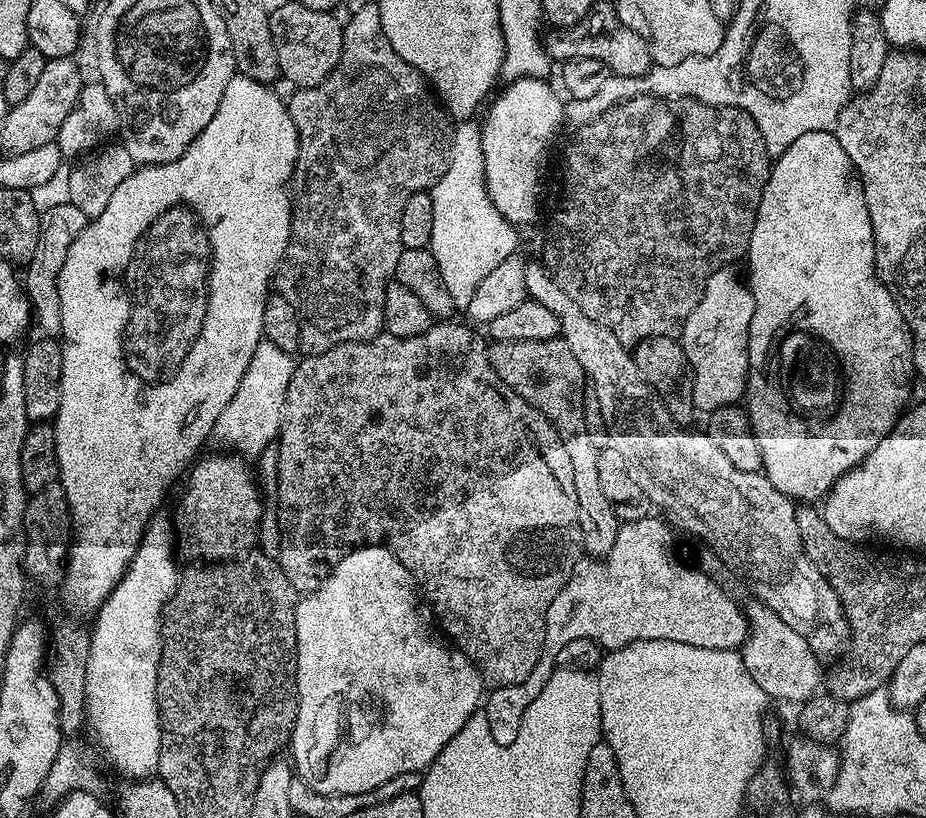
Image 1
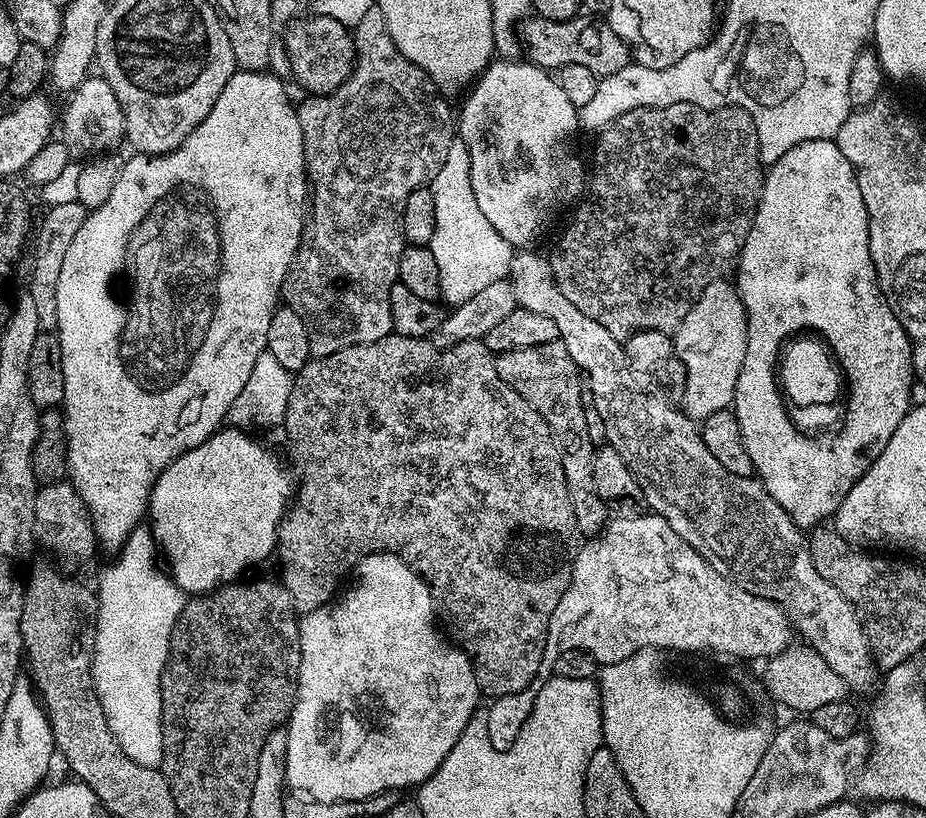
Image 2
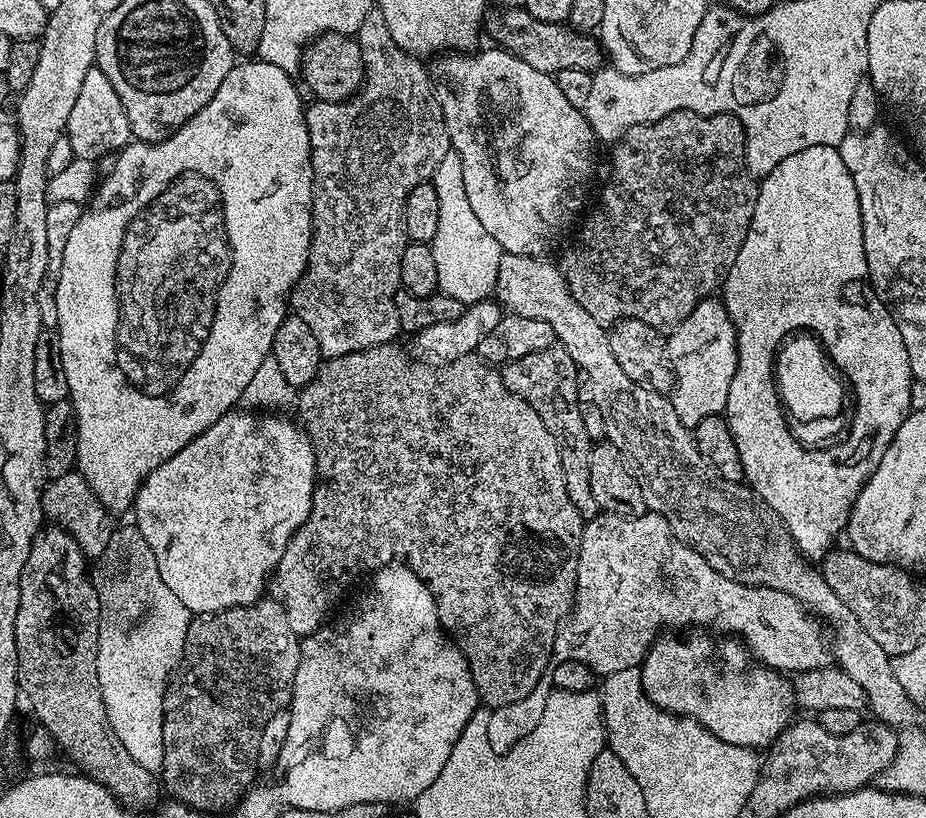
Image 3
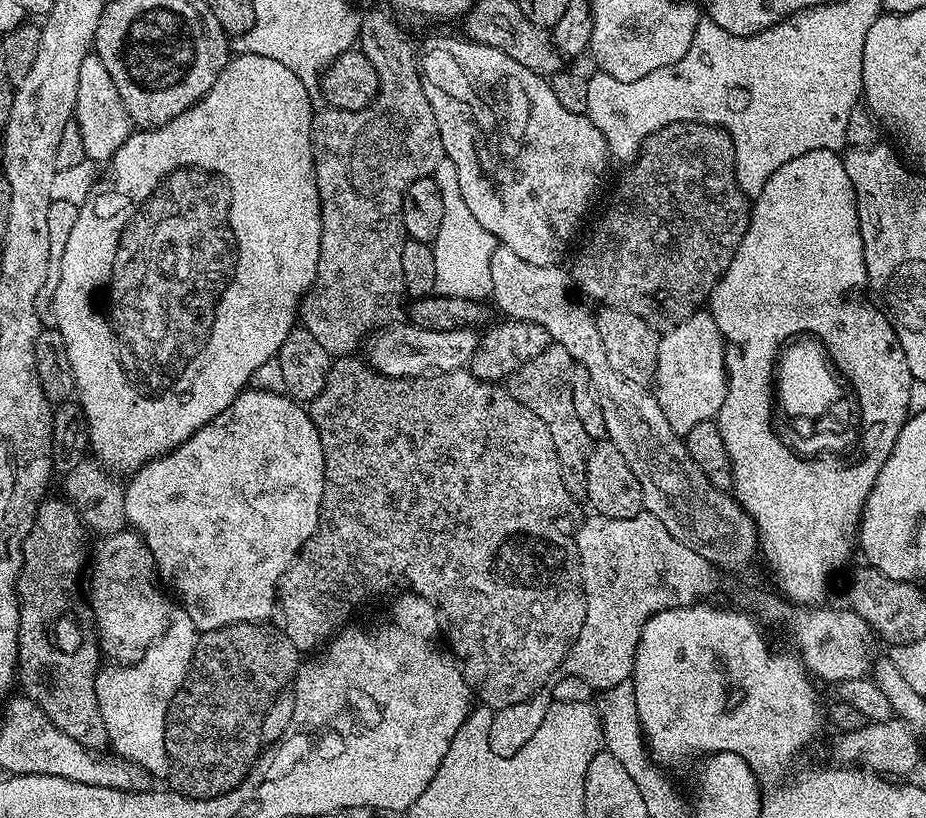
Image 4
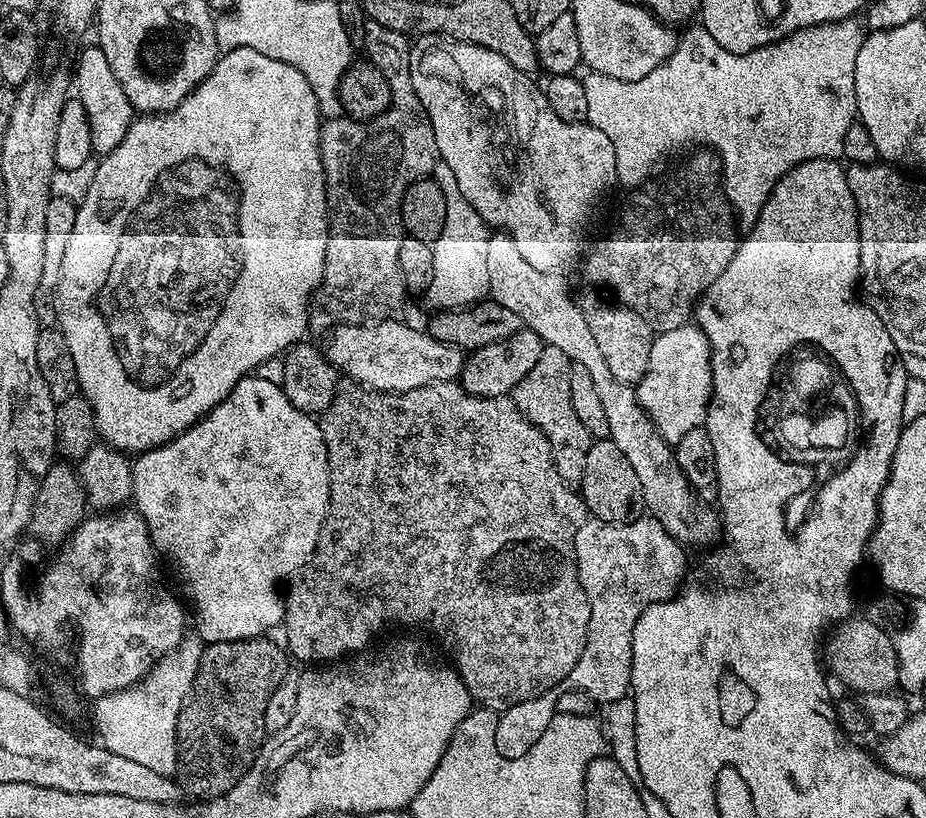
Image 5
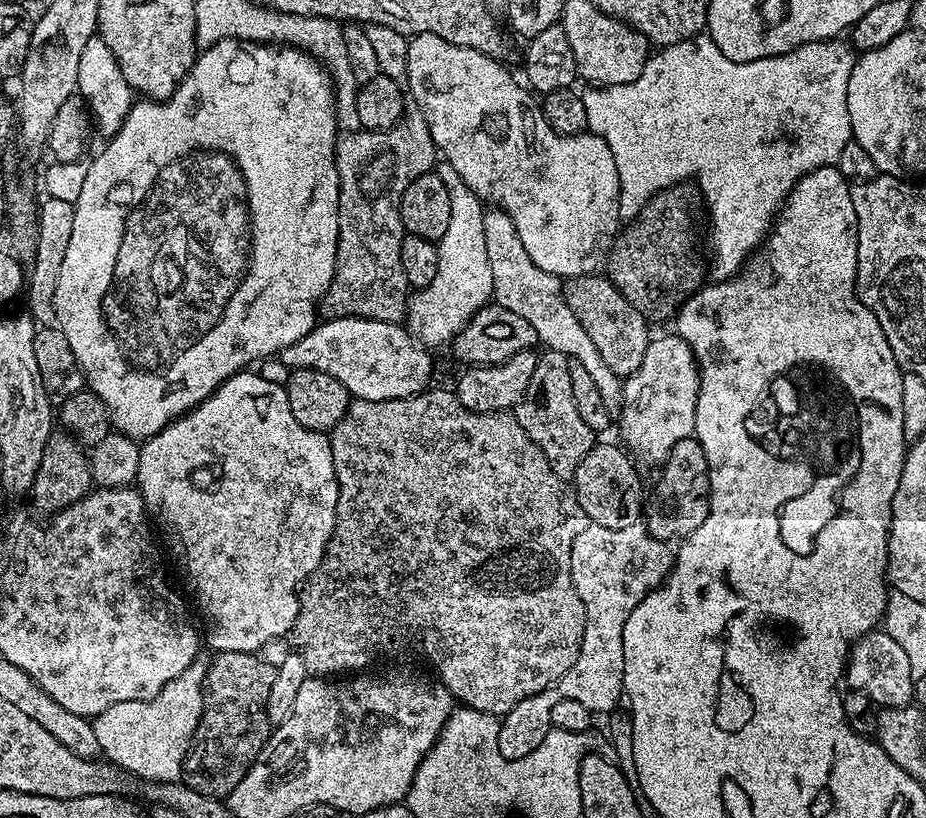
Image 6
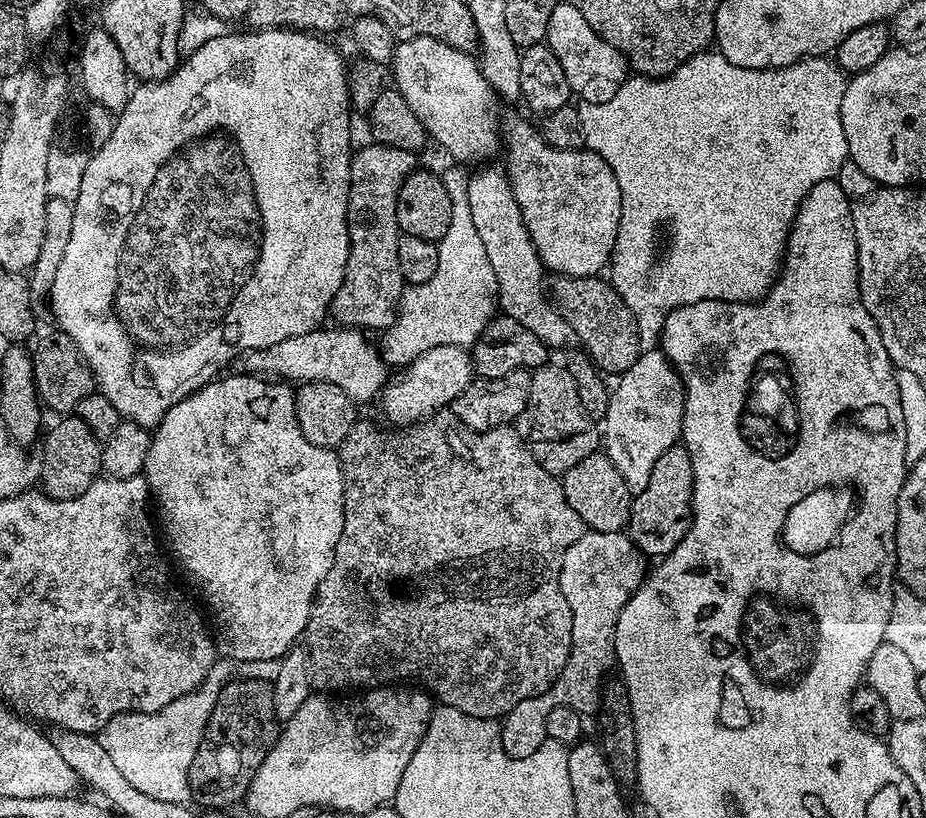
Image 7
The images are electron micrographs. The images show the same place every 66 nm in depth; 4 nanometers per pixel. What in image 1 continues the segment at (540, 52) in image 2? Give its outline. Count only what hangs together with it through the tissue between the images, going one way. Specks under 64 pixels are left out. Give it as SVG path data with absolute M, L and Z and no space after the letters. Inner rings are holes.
M597 3L586 18L563 30L549 31L546 47L549 56L556 62L570 60L598 60L609 73L618 76L645 76L653 67L652 51L641 33L630 30L616 13L615 3Z

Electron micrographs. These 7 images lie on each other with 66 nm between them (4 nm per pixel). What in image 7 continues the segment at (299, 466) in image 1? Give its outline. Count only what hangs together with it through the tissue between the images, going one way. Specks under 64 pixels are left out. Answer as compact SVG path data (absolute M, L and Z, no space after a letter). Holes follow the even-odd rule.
M441 410L436 415L428 417L427 420L421 420L418 424L405 427L403 430L392 431L396 432L379 432L372 424L357 422L350 430L350 434L346 434L346 438L340 443L338 455L340 457L340 469L344 475L344 525L342 526L342 538L336 547L334 562L330 566L326 578L322 578L322 582L316 591L316 598L312 602L312 617L308 622L308 626L322 626L324 628L324 632L322 632L324 638L326 638L326 626L332 628L332 634L328 632L328 638L348 638L348 634L374 634L376 638L380 636L384 640L384 646L388 646L390 652L398 652L398 646L428 646L427 691L443 707L462 710L462 714L470 714L474 718L499 721L507 716L510 710L514 710L514 706L518 706L518 702L522 702L526 698L541 696L543 692L551 688L553 682L562 674L562 670L570 658L572 653L572 611L560 589L560 567L562 566L564 551L570 546L574 546L574 542L578 542L578 538L582 538L582 534L586 530L584 523L582 518L578 518L578 514L574 514L574 506L570 506L570 502L566 502L566 494L564 493L561 477L555 472L548 472L536 461L534 454L530 454L530 450L524 445L524 437L518 435L515 427L505 426L503 428L491 428L485 432L475 432L466 427L451 410Z

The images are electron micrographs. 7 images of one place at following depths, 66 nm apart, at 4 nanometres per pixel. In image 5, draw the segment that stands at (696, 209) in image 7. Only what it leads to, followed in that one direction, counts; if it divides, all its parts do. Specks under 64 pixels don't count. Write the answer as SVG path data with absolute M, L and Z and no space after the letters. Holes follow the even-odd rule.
M849 18L838 20L834 24L815 24L809 28L798 30L785 40L779 40L777 44L767 44L761 48L756 48L753 52L743 52L734 54L714 42L714 38L702 26L696 28L685 27L682 35L677 39L676 48L670 54L670 58L662 66L650 70L646 78L637 80L619 80L603 76L597 72L589 71L583 77L584 89L586 90L586 110L588 111L587 123L593 124L606 138L610 138L610 143L614 146L614 162L616 163L616 179L622 185L636 190L645 182L653 179L652 171L667 158L671 152L676 152L679 148L691 149L693 146L707 146L718 157L718 163L722 169L722 187L724 197L732 205L739 223L744 226L755 224L762 206L770 198L774 186L794 166L802 162L811 160L834 160L842 153L842 142L846 138L846 130L857 119L856 99L854 98L854 62L858 62L858 50L862 50L862 42L866 35L866 28L863 23L859 24L859 19Z

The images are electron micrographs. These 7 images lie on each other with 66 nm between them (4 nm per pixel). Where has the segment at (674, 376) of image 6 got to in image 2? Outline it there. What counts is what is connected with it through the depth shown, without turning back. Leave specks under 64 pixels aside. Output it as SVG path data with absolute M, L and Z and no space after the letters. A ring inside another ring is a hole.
M728 278L710 282L710 286L706 286L706 290L702 290L700 299L694 302L690 314L686 314L686 318L682 318L682 322L676 327L674 333L676 353L684 367L682 411L688 415L689 420L702 422L710 414L718 414L718 410L731 405L736 396L738 374L742 370L742 358L746 358L747 337L748 319L746 310L742 306L742 298L736 293L735 283Z

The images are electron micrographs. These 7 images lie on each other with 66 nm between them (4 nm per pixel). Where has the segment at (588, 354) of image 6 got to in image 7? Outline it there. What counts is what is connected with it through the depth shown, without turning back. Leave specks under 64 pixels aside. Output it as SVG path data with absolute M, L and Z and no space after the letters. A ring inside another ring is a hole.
M503 167L484 168L481 172L471 173L468 176L468 201L470 215L474 217L474 226L482 237L482 246L486 246L486 258L490 258L490 266L494 266L499 311L503 315L514 318L514 322L522 322L522 326L526 326L526 330L534 333L542 343L548 345L549 349L556 350L560 347L563 349L571 345L574 340L572 327L570 322L564 320L564 315L546 291L546 269L540 263L536 248L532 245L528 227L524 225L522 210L514 198L512 184L508 181L505 169Z

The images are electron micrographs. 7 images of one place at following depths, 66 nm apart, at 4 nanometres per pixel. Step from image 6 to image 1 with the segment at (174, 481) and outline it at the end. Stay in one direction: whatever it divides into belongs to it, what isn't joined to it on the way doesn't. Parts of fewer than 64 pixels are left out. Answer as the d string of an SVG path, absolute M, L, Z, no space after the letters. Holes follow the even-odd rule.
M236 454L224 455L228 456L201 455L191 465L175 516L189 542L196 544L202 555L216 556L212 558L228 558L252 546L247 544L256 540L256 515L264 512L262 507L256 507L256 484L248 469L249 461Z

